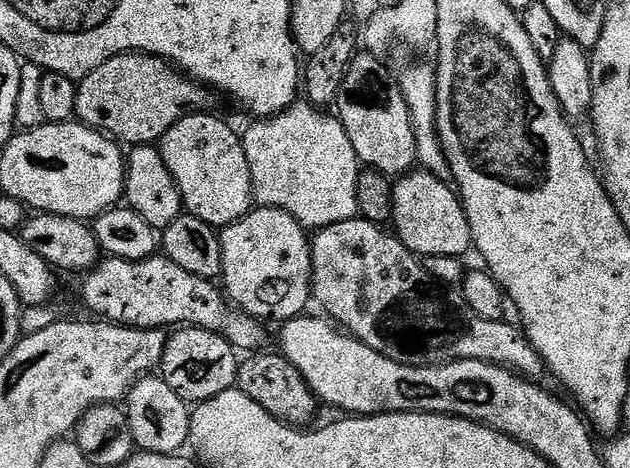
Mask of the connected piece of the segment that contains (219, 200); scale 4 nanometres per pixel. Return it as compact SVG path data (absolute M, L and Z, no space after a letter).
M203 113L184 115L157 145L169 175L175 177L184 210L212 227L226 227L240 221L253 208L251 172L243 142L223 121Z

